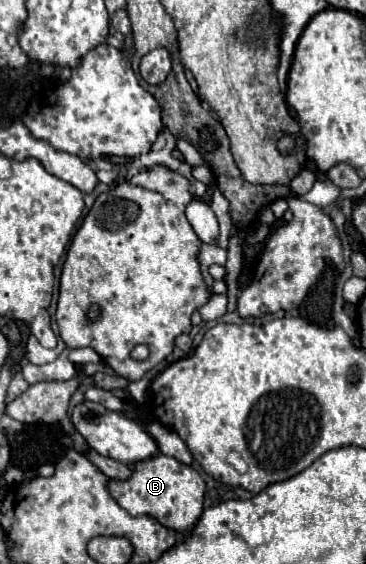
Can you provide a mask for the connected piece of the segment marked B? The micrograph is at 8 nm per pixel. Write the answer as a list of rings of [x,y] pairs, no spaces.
[[[155,454],[155,458],[131,464],[131,476],[127,480],[111,478],[107,488],[113,500],[121,508],[129,510],[129,514],[153,516],[159,524],[175,532],[191,532],[203,514],[203,496],[205,496],[203,478],[191,466],[165,454]]]

